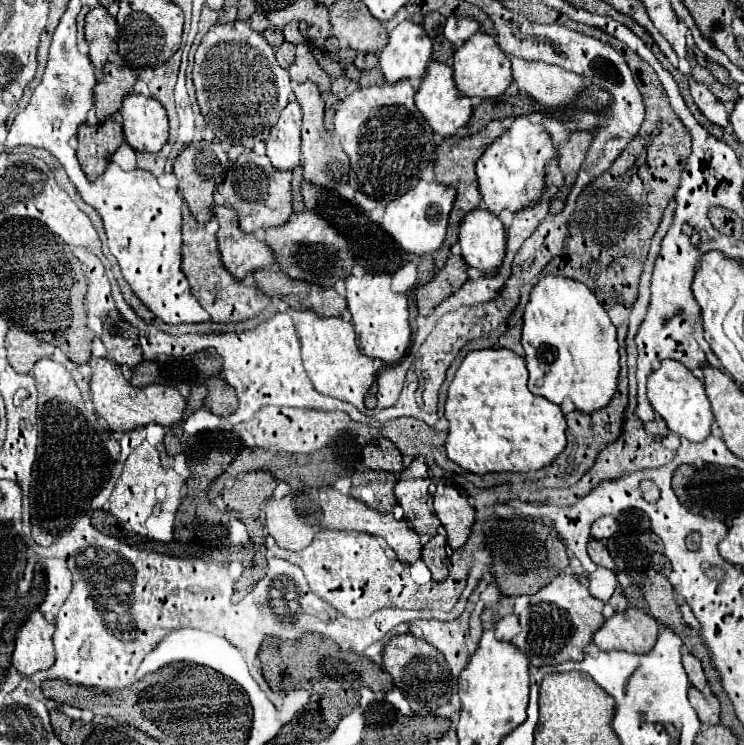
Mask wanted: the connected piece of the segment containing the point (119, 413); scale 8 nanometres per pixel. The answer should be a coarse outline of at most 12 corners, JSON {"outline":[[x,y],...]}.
{"outline":[[90,358],[94,410],[112,432],[176,424],[174,386],[138,390],[110,358]]}

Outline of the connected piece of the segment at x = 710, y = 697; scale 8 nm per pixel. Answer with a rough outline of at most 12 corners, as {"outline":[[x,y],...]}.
{"outline":[[690,686],[688,700],[704,724],[720,722],[712,692]]}

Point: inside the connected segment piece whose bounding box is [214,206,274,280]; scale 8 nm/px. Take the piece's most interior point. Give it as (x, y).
(241, 253)

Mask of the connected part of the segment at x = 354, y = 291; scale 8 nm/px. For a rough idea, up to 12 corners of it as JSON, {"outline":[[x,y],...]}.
{"outline":[[388,274],[346,278],[358,344],[386,364],[410,344],[408,300]]}

